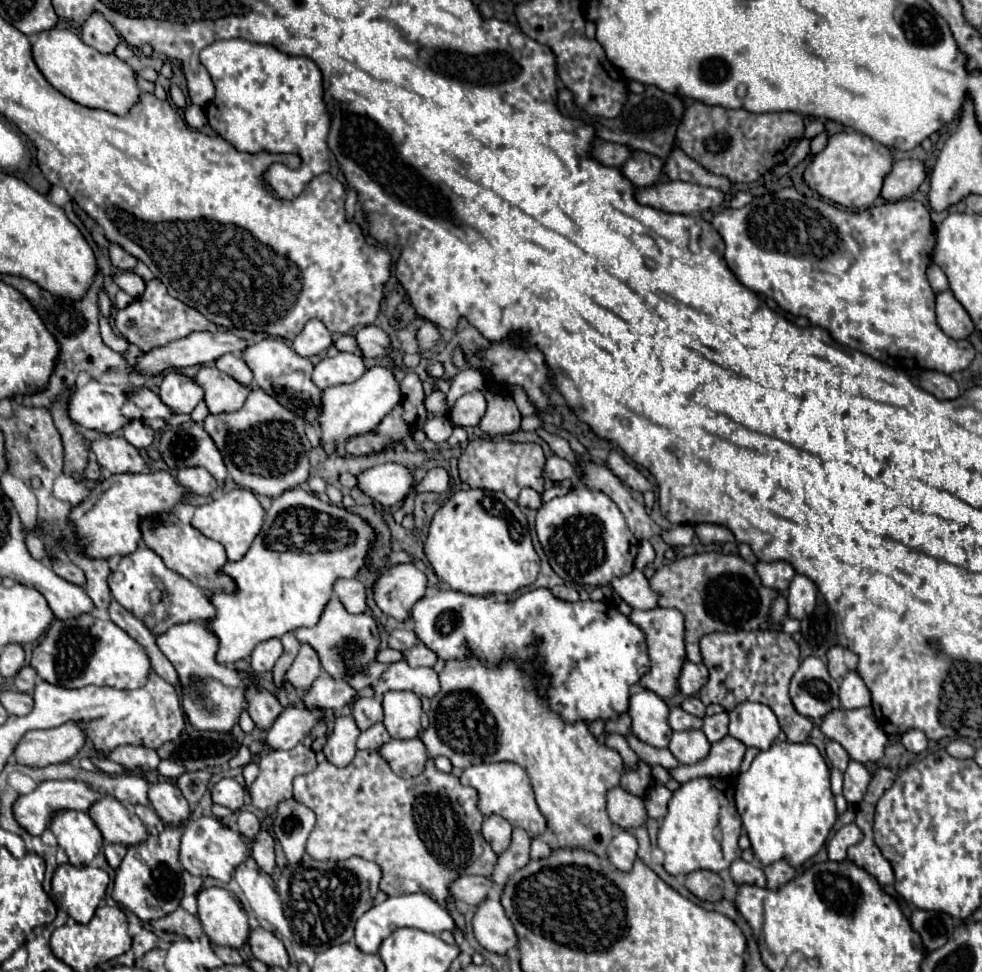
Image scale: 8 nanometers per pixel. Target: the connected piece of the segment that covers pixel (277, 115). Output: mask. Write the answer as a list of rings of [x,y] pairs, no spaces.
[[[234,38],[234,40],[216,40],[216,42],[212,42],[210,46],[206,46],[206,48],[202,48],[200,50],[200,62],[202,62],[202,66],[208,70],[208,74],[210,74],[210,78],[212,78],[212,82],[214,82],[214,88],[216,88],[216,96],[214,96],[214,100],[210,100],[206,106],[204,106],[204,114],[206,114],[206,120],[208,120],[208,124],[216,130],[216,134],[220,134],[226,142],[230,142],[238,152],[248,152],[248,154],[258,154],[258,152],[270,152],[270,154],[296,154],[296,156],[300,156],[302,158],[302,168],[306,170],[306,172],[314,172],[314,176],[318,176],[316,174],[316,170],[320,170],[320,168],[324,168],[324,162],[328,164],[328,170],[330,170],[330,148],[328,148],[328,132],[330,132],[330,114],[328,114],[328,110],[326,110],[326,102],[324,102],[324,84],[322,84],[322,72],[320,72],[320,68],[312,62],[312,60],[308,60],[308,58],[290,58],[290,56],[286,56],[286,54],[282,54],[282,52],[278,52],[274,46],[264,46],[264,44],[254,44],[254,42],[248,42],[248,40],[240,40],[240,38]]]

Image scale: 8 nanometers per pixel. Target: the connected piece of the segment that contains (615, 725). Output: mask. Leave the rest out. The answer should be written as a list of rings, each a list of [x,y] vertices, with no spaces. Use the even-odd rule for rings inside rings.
[[[620,714],[616,720],[608,720],[606,722],[606,732],[618,732],[618,734],[628,734],[630,732],[630,718],[628,714]]]

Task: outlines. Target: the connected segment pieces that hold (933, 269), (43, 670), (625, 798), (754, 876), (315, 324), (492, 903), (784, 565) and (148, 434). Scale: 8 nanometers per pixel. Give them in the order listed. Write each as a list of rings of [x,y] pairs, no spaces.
[[[930,264],[930,266],[928,266],[926,276],[928,276],[928,282],[930,282],[930,286],[932,286],[934,294],[940,294],[940,292],[948,290],[948,278],[946,278],[946,274],[942,272],[942,268],[940,268],[940,266]]]
[[[82,614],[70,620],[56,618],[34,648],[30,666],[36,670],[38,678],[62,688],[84,688],[94,684],[130,690],[144,686],[152,668],[146,650],[136,640],[112,620],[100,620],[92,614]]]
[[[620,786],[608,790],[606,804],[608,804],[610,820],[624,830],[634,828],[634,826],[642,826],[646,822],[646,810],[644,810],[642,798],[626,792]]]
[[[736,858],[730,866],[730,876],[734,880],[734,884],[756,884],[756,886],[766,886],[766,876],[760,868],[756,868],[754,864]]]
[[[310,320],[304,330],[292,340],[292,348],[302,358],[312,358],[332,346],[332,336],[320,320]]]
[[[496,892],[476,908],[472,930],[476,940],[490,952],[506,954],[508,950],[516,948],[516,932],[512,930],[512,922],[508,922]]]
[[[758,562],[756,572],[764,586],[774,588],[778,592],[786,592],[790,586],[790,580],[796,574],[788,562]]]
[[[130,420],[124,426],[124,438],[134,446],[134,448],[148,448],[154,440],[154,430],[146,426],[142,420]]]

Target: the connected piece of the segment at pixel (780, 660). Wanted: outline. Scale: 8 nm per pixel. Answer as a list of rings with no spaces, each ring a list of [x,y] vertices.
[[[738,630],[738,632],[712,632],[700,638],[700,652],[710,672],[708,682],[700,688],[700,700],[708,704],[720,704],[728,712],[746,700],[762,702],[772,708],[780,728],[790,742],[806,742],[812,730],[812,722],[798,714],[788,696],[788,684],[800,666],[800,648],[786,632],[774,630]]]

